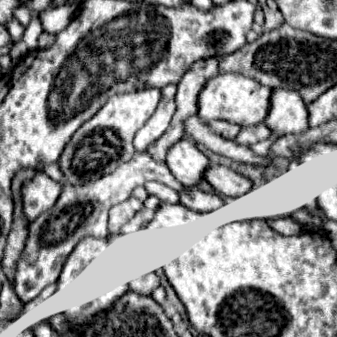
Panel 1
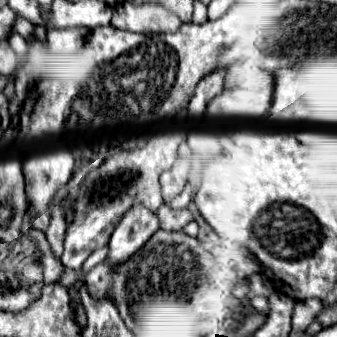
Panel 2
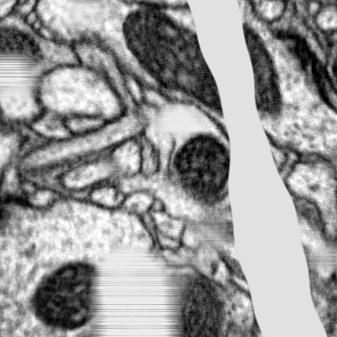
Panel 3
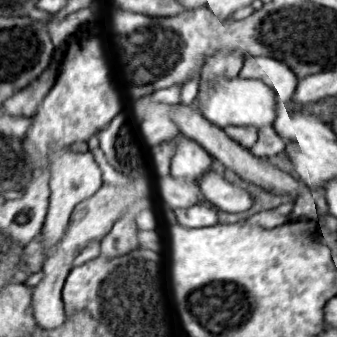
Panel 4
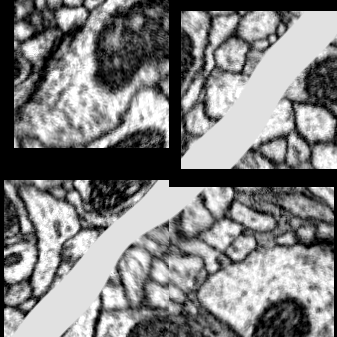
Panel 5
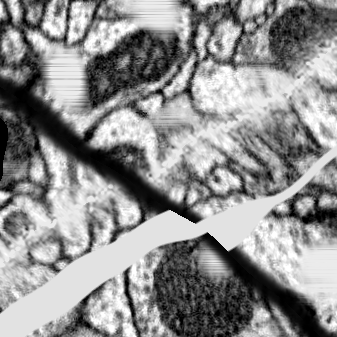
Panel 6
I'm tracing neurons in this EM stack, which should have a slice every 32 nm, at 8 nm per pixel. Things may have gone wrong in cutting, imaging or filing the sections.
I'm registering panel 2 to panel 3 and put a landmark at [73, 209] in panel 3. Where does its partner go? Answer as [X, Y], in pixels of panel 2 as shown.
[275, 146]

